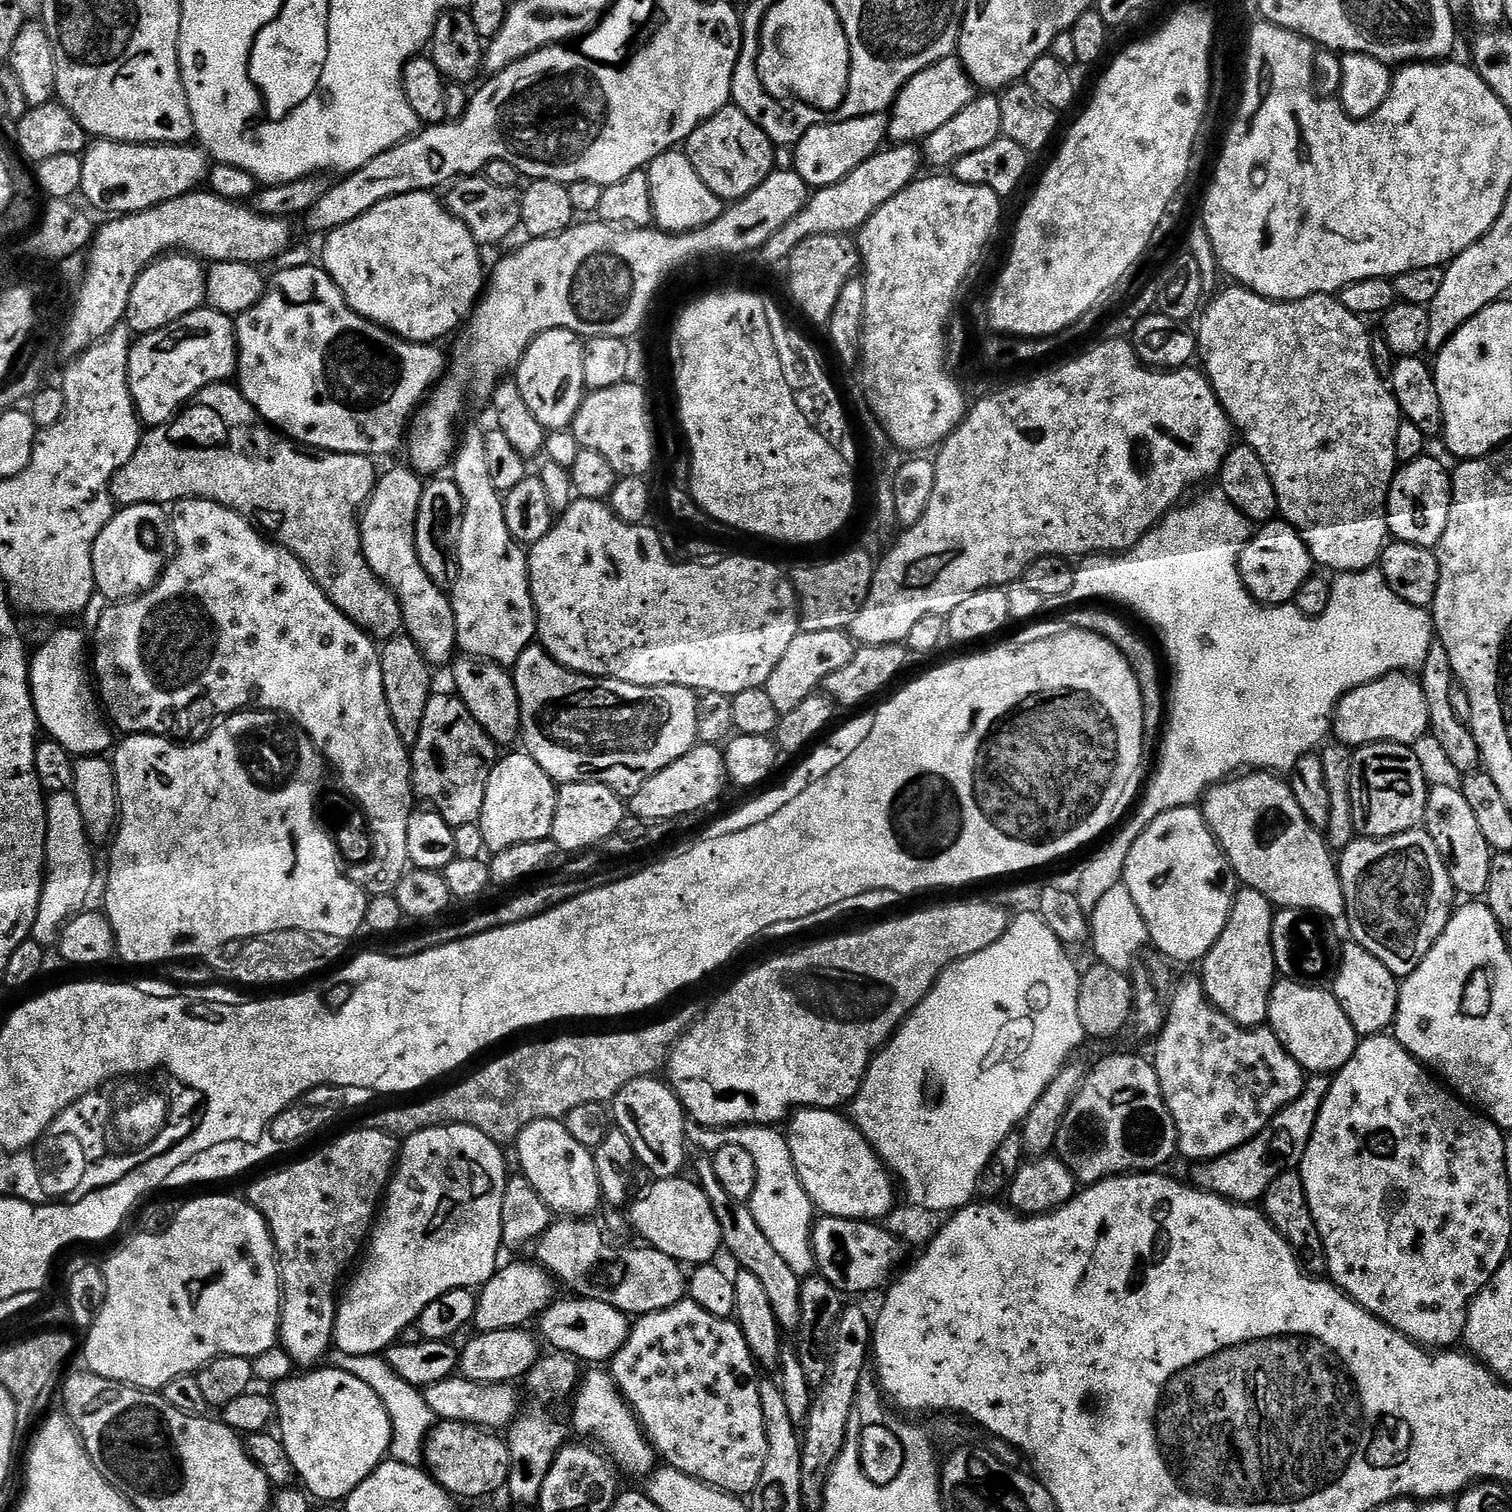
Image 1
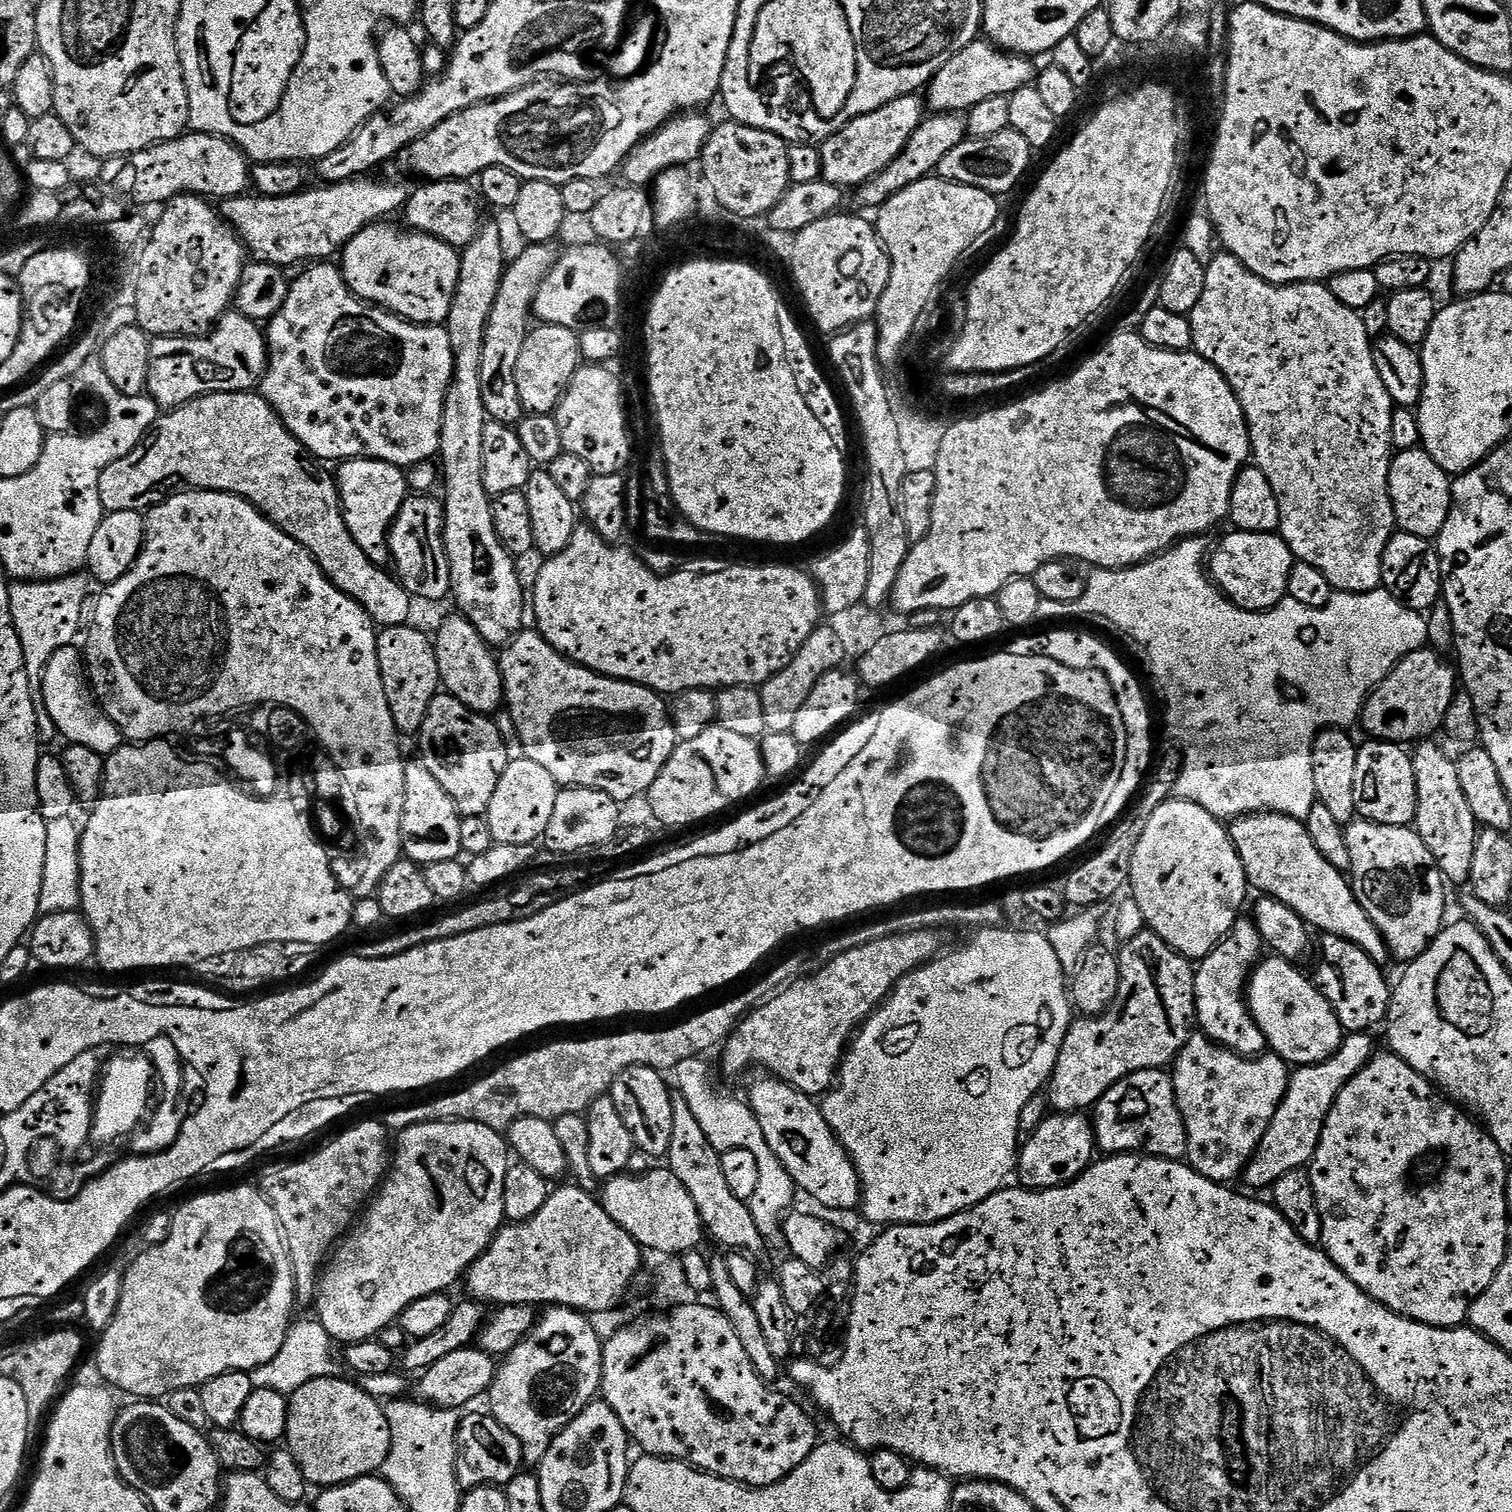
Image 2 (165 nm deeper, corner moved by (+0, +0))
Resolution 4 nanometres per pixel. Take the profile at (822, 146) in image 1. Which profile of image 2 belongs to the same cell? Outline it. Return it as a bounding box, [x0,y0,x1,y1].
[820,94,926,188]

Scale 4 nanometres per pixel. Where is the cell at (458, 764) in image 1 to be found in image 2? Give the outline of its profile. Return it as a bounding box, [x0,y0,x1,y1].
[418,694,510,817]

